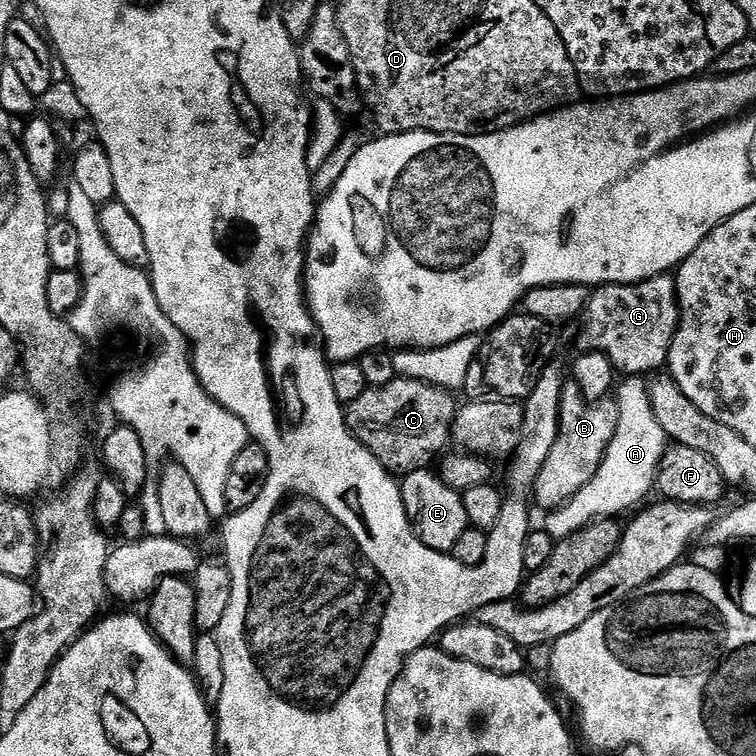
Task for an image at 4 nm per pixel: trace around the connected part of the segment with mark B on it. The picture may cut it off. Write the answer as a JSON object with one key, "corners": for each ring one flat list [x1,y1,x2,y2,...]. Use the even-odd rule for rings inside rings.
{"corners":[[574,382,565,383,560,403,560,425,558,426,558,442,554,442,554,450,550,450,550,458,546,458,546,466,536,479,534,500,544,510,555,510,568,504,594,478,598,472,606,450,618,430,618,406,615,399,587,400,578,390]]}

